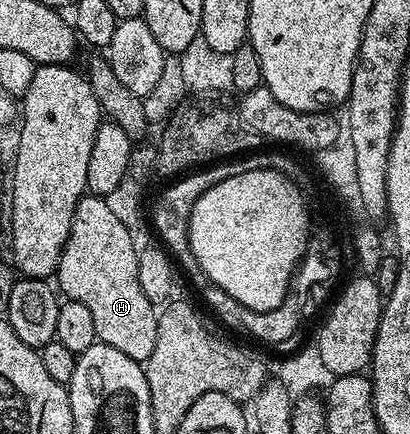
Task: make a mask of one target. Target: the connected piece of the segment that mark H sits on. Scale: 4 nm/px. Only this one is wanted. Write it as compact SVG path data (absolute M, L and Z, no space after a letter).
M87 195L80 199L68 243L64 243L58 260L56 285L65 300L88 307L101 344L116 347L116 351L124 351L128 359L139 363L150 358L156 348L156 306L140 287L136 250L129 230L116 219L105 197Z

